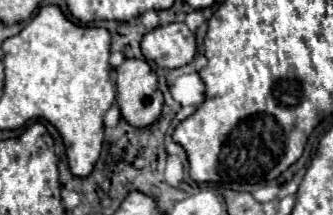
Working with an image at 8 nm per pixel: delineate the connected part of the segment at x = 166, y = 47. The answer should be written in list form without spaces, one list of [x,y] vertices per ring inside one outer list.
[[[184,22],[158,26],[142,38],[142,54],[160,68],[186,66],[196,54],[194,32],[190,32]]]

